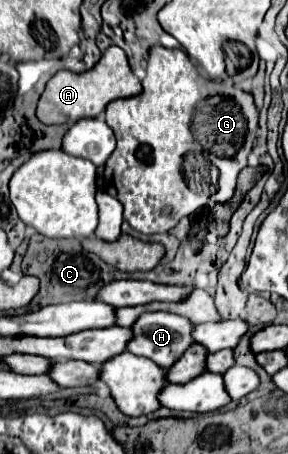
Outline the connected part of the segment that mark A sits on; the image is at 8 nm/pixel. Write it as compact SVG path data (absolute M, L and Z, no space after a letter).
M113 45L101 55L99 63L85 73L73 73L73 71L55 73L47 81L45 91L39 99L37 117L45 125L63 125L63 123L73 125L83 117L99 117L105 111L107 103L111 103L113 99L133 97L139 91L141 91L141 81L133 75L133 71L127 63L125 51L117 45Z

